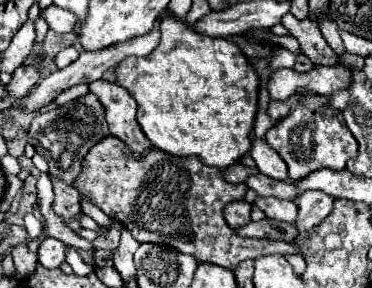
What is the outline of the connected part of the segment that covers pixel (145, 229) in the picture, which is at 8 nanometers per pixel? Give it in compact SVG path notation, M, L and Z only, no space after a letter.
M108 135L84 157L84 167L74 187L80 189L80 197L88 195L108 217L118 219L136 241L170 245L182 253L194 255L198 261L214 263L230 271L244 259L298 253L292 243L248 239L228 227L224 207L232 201L242 201L248 187L246 183L228 183L222 169L208 167L194 155L176 157L152 147L146 155L134 157L126 143Z

